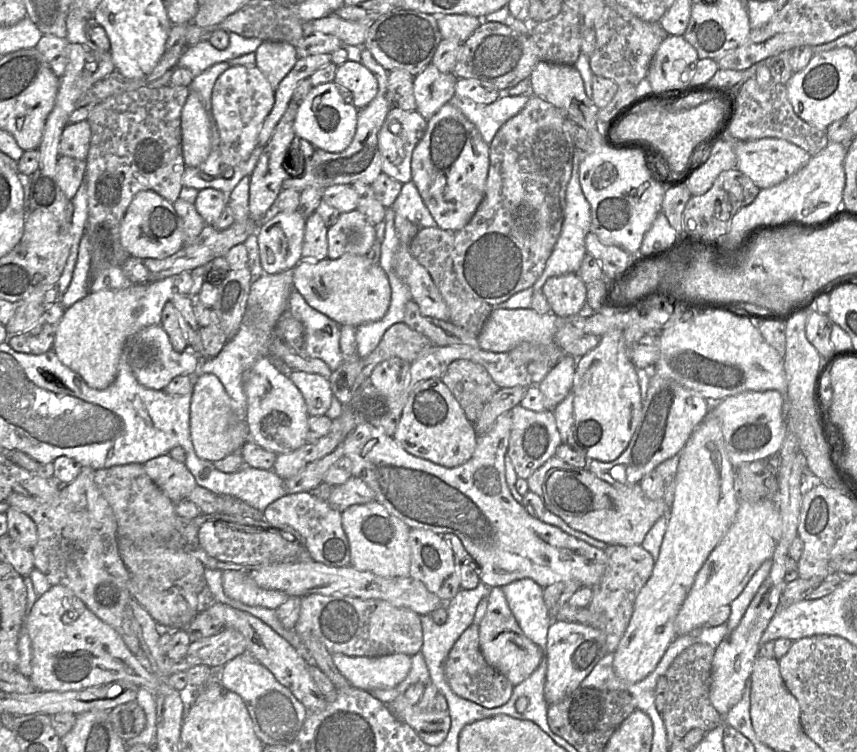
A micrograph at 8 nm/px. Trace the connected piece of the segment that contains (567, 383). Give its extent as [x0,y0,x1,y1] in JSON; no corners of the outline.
[537,356,577,411]

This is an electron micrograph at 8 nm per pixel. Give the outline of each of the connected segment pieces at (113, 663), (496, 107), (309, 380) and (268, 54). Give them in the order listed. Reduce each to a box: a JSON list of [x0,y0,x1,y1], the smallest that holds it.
[[24,585,159,692],[450,92,528,144],[289,371,334,417],[255,41,298,90]]

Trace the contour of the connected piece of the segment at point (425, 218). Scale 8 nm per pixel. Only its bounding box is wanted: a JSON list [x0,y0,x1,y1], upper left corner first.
[392,182,437,228]

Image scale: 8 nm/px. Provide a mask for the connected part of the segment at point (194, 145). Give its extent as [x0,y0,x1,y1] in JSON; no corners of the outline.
[182,91,213,167]

